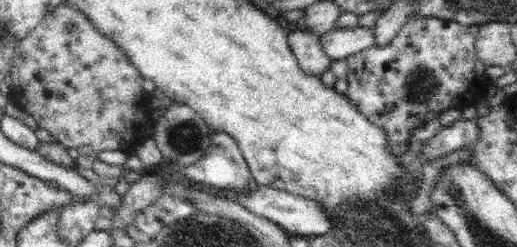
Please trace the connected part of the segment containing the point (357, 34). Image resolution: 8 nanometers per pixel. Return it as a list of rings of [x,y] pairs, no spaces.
[[[374,27],[336,29],[320,35],[326,55],[334,62],[374,45]]]

